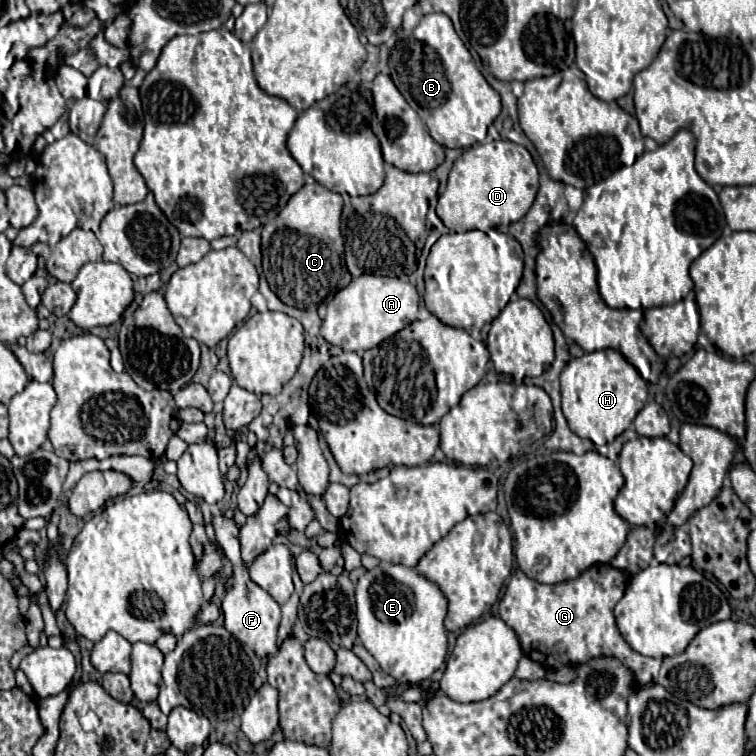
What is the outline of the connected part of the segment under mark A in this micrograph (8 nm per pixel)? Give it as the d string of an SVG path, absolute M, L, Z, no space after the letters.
M360 276L342 288L328 304L328 314L322 324L322 336L342 350L370 350L382 340L394 336L418 318L420 296L416 288L398 277Z

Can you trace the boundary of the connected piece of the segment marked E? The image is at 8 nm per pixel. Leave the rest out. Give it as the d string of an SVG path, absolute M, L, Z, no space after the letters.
M380 564L360 576L356 582L358 638L362 646L376 658L382 670L400 684L418 684L430 678L444 664L448 652L448 638L444 628L446 612L448 600L444 592L416 568L406 568L402 564Z

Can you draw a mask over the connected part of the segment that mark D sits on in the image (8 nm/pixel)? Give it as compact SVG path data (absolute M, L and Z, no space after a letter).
M510 140L476 144L454 162L446 192L438 198L436 214L450 232L482 230L520 220L534 204L538 192L538 168L524 146Z

